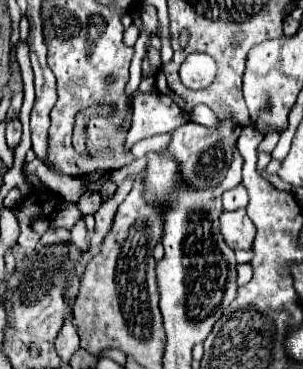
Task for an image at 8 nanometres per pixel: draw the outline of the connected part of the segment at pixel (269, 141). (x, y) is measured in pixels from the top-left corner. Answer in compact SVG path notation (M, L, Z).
M273 132L271 134L266 135L257 148L258 152L271 153L277 145L279 137L280 132Z

